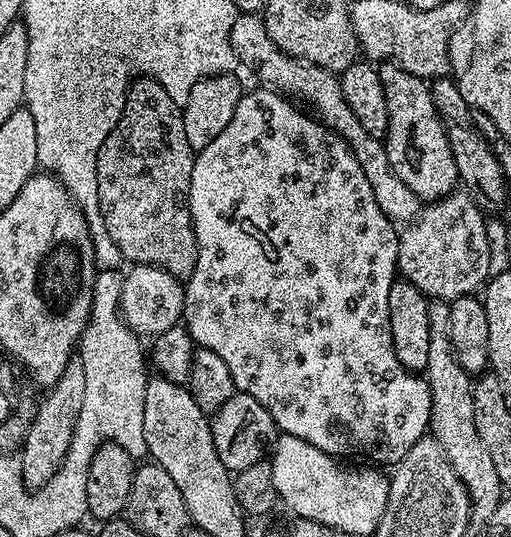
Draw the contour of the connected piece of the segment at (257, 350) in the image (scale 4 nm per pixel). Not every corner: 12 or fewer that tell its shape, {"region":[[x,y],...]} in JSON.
{"region":[[266,86],[198,149],[182,323],[282,435],[394,466],[400,233]]}

